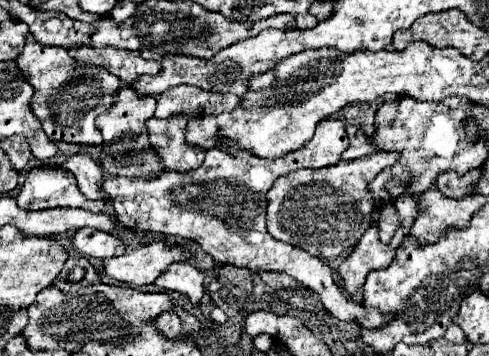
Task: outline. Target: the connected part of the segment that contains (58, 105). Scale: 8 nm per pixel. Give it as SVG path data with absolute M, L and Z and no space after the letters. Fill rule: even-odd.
M34 39L26 41L24 51L16 59L18 69L36 89L32 97L32 111L42 121L44 131L54 141L78 143L78 145L102 145L102 135L94 125L94 119L112 107L120 79L112 77L106 69L96 69L92 65L78 63L60 47L44 47ZM84 79L84 89L64 89L72 81Z

